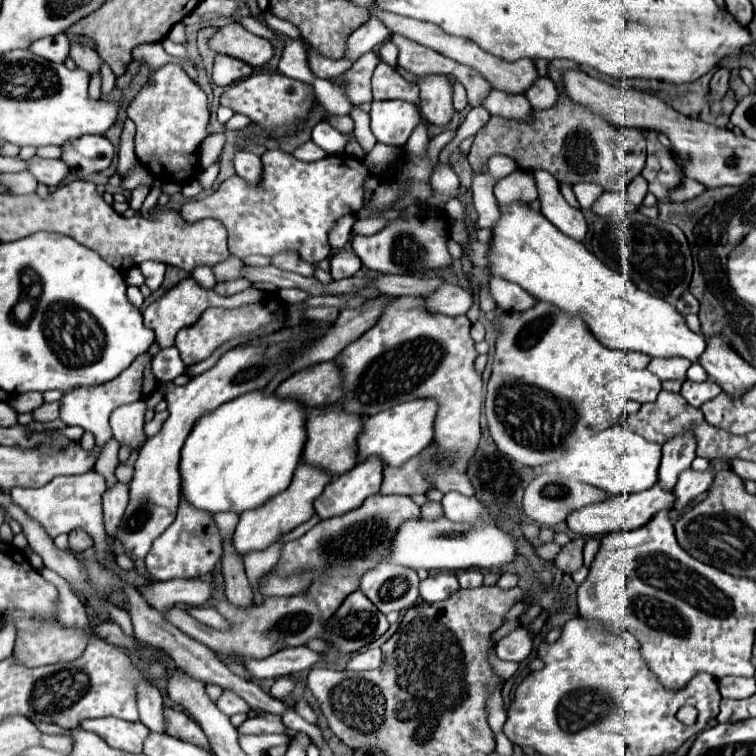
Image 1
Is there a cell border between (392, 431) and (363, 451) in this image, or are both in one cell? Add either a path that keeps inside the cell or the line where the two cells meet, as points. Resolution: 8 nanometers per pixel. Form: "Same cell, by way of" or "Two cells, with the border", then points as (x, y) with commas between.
Same cell, by way of (373, 445)

